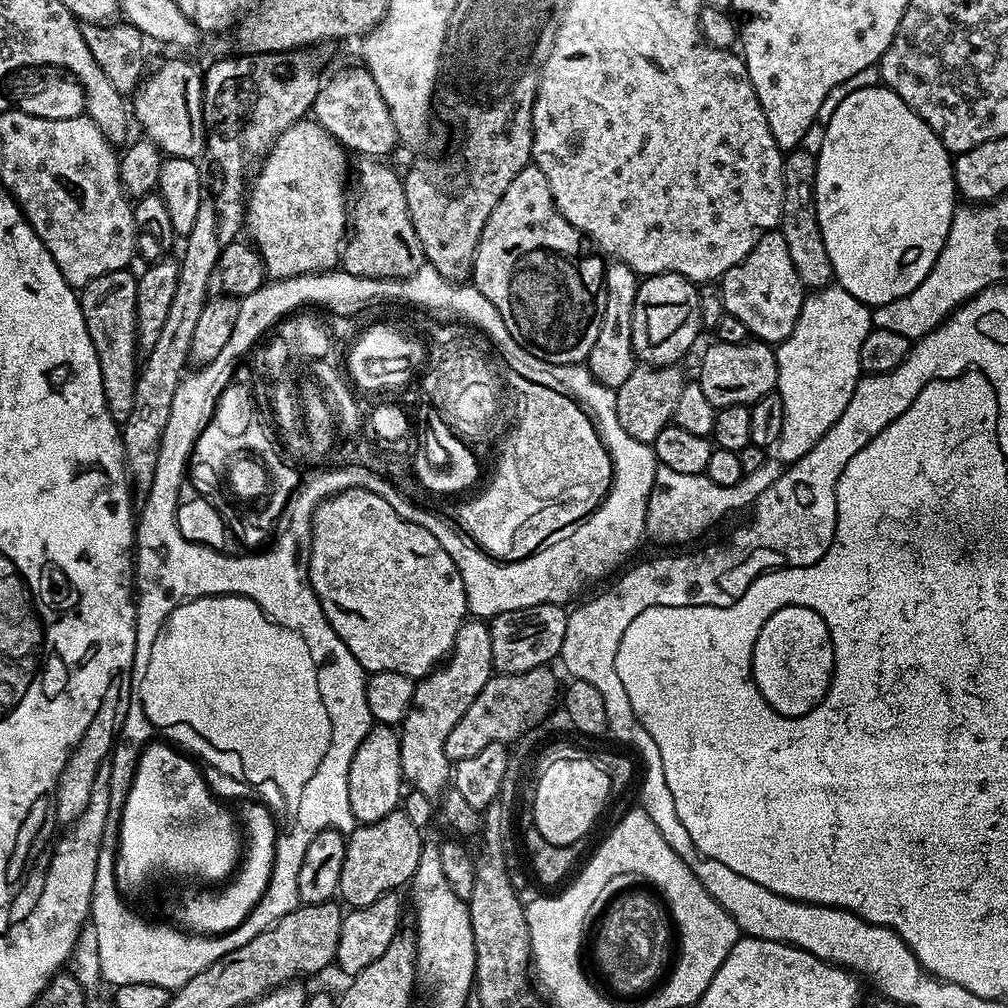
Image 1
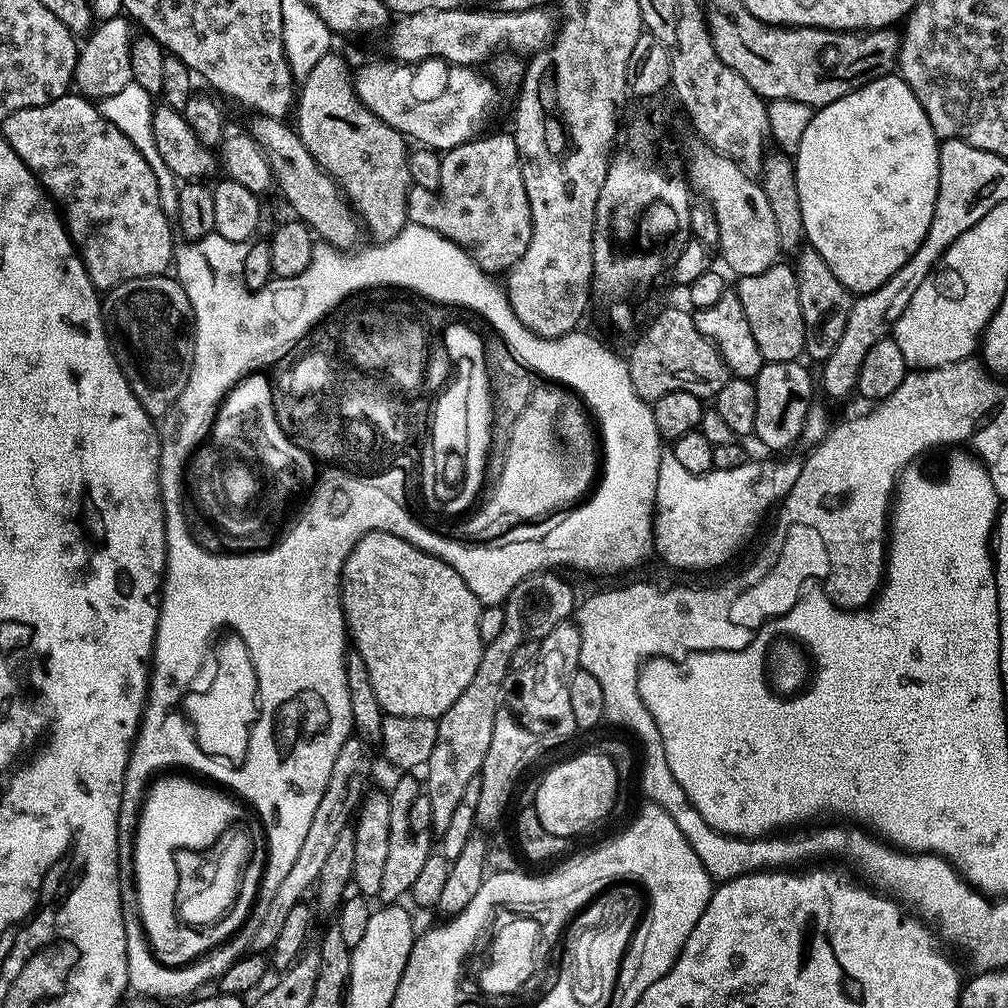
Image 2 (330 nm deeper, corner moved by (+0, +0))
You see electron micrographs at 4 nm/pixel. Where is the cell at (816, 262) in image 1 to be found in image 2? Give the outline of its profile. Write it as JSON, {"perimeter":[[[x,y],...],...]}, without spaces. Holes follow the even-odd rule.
{"perimeter":[[[810,246],[800,249],[794,260],[794,267],[798,282],[798,306],[802,306],[804,323],[803,355],[809,356],[809,361],[823,362],[830,358],[830,354],[834,354],[834,346],[838,346],[842,330],[846,330],[846,318],[850,318],[854,296],[846,286],[842,286],[842,282],[838,282],[838,278],[834,278],[834,270],[826,266],[826,258],[822,258],[822,254],[818,254]]]}

